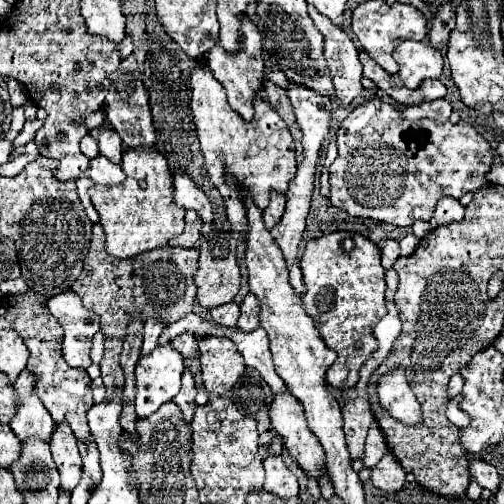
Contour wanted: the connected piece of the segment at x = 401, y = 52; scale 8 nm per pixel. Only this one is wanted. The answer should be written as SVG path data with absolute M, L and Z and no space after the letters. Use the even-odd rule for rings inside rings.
M403 40L393 50L393 58L399 64L399 78L405 88L415 90L427 78L439 78L443 70L443 54L429 42Z

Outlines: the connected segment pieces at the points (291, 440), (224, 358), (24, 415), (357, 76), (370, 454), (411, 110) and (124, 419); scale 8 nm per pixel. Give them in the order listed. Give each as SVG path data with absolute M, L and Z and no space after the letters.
M291 392L275 396L269 416L271 426L283 436L293 462L315 480L319 480L323 474L327 476L325 452L315 434L311 434L305 420L305 410L297 398Z
M205 336L199 340L199 360L203 386L211 394L227 394L245 370L243 356L233 340L225 336Z
M27 368L19 374L15 380L15 390L19 394L19 410L15 418L11 420L11 428L19 440L37 436L43 440L51 438L51 430L55 428L55 422L39 396L35 394L35 374L31 374Z
M325 36L325 58L333 72L337 92L335 102L339 106L349 106L351 100L363 92L359 82L363 74L353 40L349 36Z
M373 422L369 426L369 436L367 436L367 444L365 444L365 460L363 460L363 464L367 468L373 468L385 454L389 454L385 436L383 436L379 424Z
M435 100L435 102L427 102L421 106L409 106L409 108L401 108L401 114L409 120L419 120L419 118L433 118L439 122L449 120L451 114L451 104L447 100Z
M129 402L123 406L123 412L119 416L119 422L123 426L123 430L127 430L133 438L135 438L135 420L137 420L137 414L135 414L135 406Z

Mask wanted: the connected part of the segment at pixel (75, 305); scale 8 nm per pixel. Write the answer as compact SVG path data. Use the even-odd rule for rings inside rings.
M73 290L51 296L47 308L63 328L63 358L67 364L73 368L89 368L89 350L99 330L99 316L87 310Z

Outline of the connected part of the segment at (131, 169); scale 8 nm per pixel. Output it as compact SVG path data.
M125 148L119 164L125 172L125 182L113 186L91 186L91 202L101 216L105 230L105 248L115 258L133 258L147 250L165 246L171 238L183 232L185 210L175 206L171 194L171 172L165 156L157 148Z

